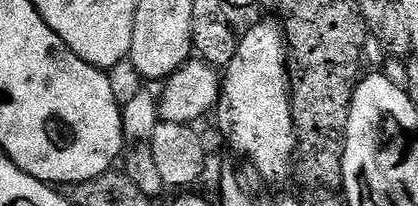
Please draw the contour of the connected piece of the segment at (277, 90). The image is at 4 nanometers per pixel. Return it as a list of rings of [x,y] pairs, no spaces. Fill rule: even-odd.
[[[268,17],[265,23],[256,23],[248,32],[239,36],[240,44],[234,53],[234,61],[230,61],[227,67],[222,71],[222,84],[220,91],[220,104],[214,109],[214,116],[220,122],[220,131],[224,135],[228,135],[228,147],[236,155],[241,155],[244,159],[249,159],[256,166],[256,171],[268,183],[284,183],[288,179],[288,170],[294,167],[296,159],[296,125],[292,116],[292,85],[288,74],[288,64],[290,62],[290,52],[288,50],[288,40],[284,37],[284,28],[275,18]]]

